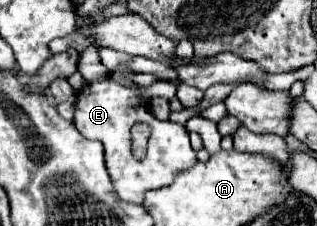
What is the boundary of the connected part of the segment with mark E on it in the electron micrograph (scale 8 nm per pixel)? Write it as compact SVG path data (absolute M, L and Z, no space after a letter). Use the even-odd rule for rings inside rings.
M121 64L121 68L125 72L111 72L107 80L87 84L77 94L75 126L87 140L99 140L103 144L105 164L117 196L131 204L143 204L145 192L171 184L179 172L191 168L197 162L197 156L189 144L189 134L185 126L157 120L149 110L147 98L143 98L133 84L119 84L119 82L131 82L133 76L127 64ZM137 122L145 122L151 126L151 138L149 138L145 160L135 160L131 154L129 130Z

